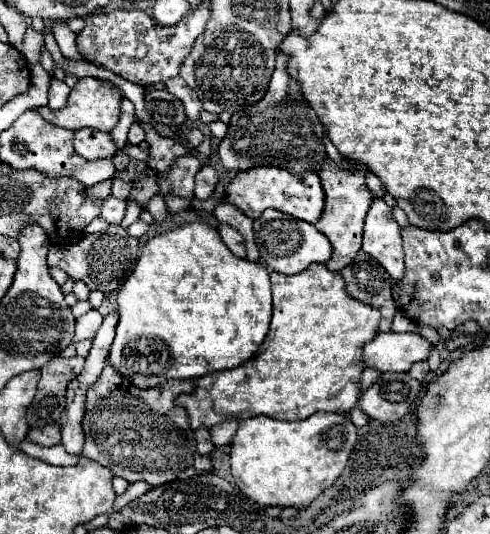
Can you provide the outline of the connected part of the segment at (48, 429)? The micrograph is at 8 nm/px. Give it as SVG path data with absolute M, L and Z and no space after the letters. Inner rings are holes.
M45 425L43 429L31 429L27 433L27 441L37 443L41 447L53 447L61 443L61 433L57 425Z

